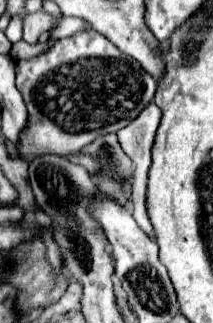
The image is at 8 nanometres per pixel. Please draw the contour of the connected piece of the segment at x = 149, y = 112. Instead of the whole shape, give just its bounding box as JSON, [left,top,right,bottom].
[117,102,161,238]

